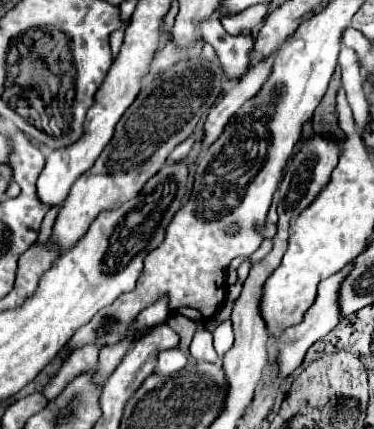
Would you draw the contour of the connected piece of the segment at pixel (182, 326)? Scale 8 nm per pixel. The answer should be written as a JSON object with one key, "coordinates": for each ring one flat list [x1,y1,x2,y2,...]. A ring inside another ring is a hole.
{"coordinates":[[173,314,173,318,169,318,167,324,169,324,169,326,179,334,179,338,181,338,177,346,189,346,191,338,193,338,193,334,195,334,195,330,197,330,197,324,191,322,189,318,179,316,179,314]]}

